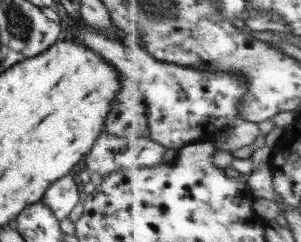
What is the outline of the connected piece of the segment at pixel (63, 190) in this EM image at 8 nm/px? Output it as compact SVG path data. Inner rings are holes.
M64 175L48 185L41 197L58 222L67 218L69 211L78 202L77 199L77 188L69 175Z

